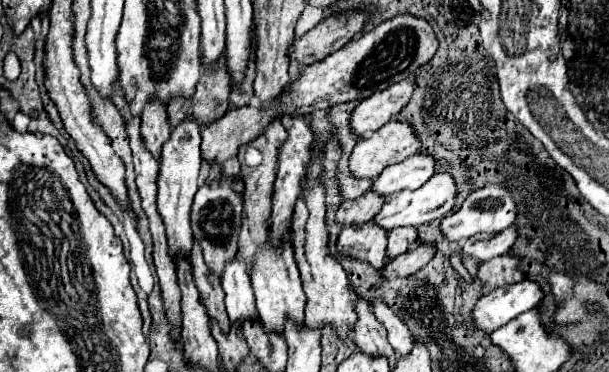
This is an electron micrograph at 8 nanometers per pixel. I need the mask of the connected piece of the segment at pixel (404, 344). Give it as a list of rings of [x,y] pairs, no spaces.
[[[375,302],[373,304],[373,314],[385,326],[387,338],[389,338],[391,346],[395,348],[395,352],[399,356],[407,356],[413,350],[413,338],[411,338],[411,332],[407,330],[405,322],[399,320],[399,316],[395,316],[389,310],[389,306],[385,306],[383,302]]]

